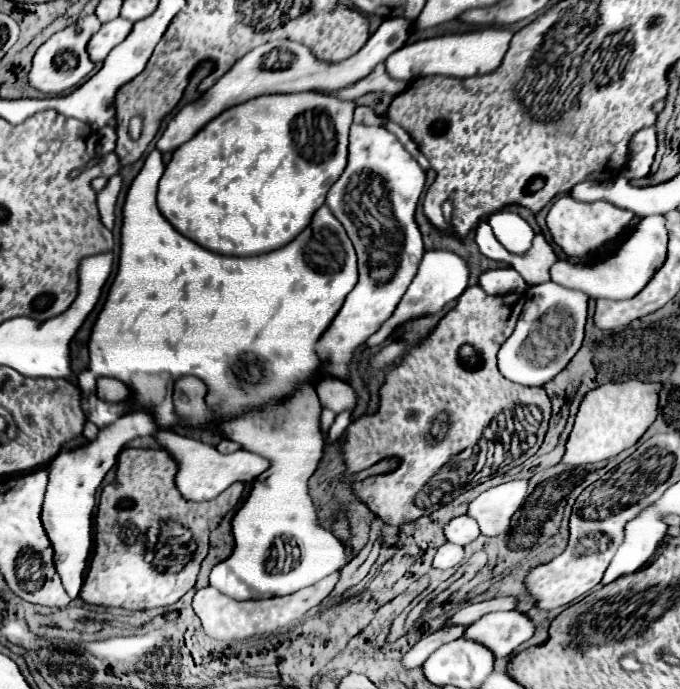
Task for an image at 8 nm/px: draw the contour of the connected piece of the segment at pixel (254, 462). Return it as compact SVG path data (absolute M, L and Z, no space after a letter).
M160 430L156 438L172 454L172 458L178 460L180 470L176 474L176 486L184 498L194 500L194 502L216 498L220 492L224 492L234 482L254 482L266 468L270 468L270 460L262 458L260 454L252 454L246 450L236 450L232 454L220 454L220 452L214 452L214 446L180 436L172 430Z

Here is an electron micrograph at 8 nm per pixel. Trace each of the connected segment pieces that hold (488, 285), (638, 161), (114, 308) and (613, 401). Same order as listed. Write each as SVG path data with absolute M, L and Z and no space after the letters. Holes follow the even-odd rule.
M500 268L500 270L488 270L480 276L480 288L486 294L510 294L516 290L516 294L526 292L526 280L514 270L514 268Z
M642 128L632 136L630 142L630 160L622 168L622 176L626 178L644 178L650 174L650 166L656 154L656 128Z
M154 150L130 186L124 204L120 268L90 334L88 370L98 378L108 376L116 380L126 380L136 372L168 374L170 386L180 376L198 376L208 386L206 402L220 416L234 418L248 408L260 408L282 398L296 382L314 376L318 370L314 344L358 282L354 250L342 224L338 224L330 208L322 206L314 214L312 224L286 248L248 258L214 254L178 234L162 212L158 212L156 192L164 168L162 154Z
M636 378L626 382L608 382L604 386L590 390L576 414L576 424L568 438L566 454L562 462L574 466L602 462L634 446L658 416L660 390L662 390L660 382L648 384ZM580 418L588 418L588 420L580 420Z

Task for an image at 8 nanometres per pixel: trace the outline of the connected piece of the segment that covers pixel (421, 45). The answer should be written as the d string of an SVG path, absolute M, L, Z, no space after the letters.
M482 28L474 32L464 32L464 34L436 36L436 38L406 44L398 52L390 54L384 66L392 78L406 80L406 82L412 82L416 78L430 76L430 74L446 74L446 76L456 76L456 78L492 74L502 64L504 54L510 48L510 40L512 40L512 32L506 28Z

